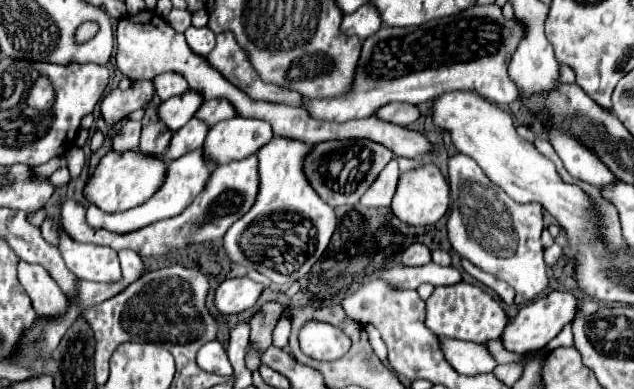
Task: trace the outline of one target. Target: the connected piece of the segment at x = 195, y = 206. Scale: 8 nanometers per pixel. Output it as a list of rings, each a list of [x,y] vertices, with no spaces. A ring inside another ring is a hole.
[[[256,155],[242,159],[240,163],[228,163],[224,167],[216,167],[210,173],[210,179],[206,187],[198,193],[198,197],[188,205],[180,215],[156,221],[140,231],[132,231],[132,235],[112,235],[112,231],[92,231],[84,223],[84,209],[72,201],[64,199],[60,207],[60,215],[64,219],[64,225],[68,227],[68,233],[74,241],[78,243],[92,243],[92,245],[102,245],[102,247],[112,247],[114,251],[122,249],[132,249],[142,257],[164,257],[170,251],[184,249],[192,243],[206,243],[220,239],[228,227],[240,219],[256,201],[256,191],[258,191],[258,173],[256,173]]]

